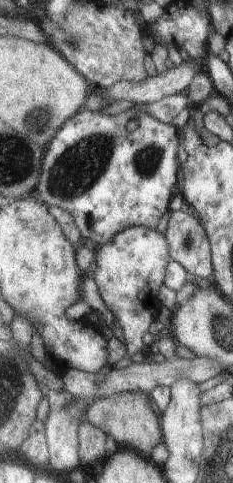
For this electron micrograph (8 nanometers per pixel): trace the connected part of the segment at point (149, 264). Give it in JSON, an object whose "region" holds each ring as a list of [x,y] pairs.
{"region":[[[149,225],[129,227],[98,250],[95,259],[98,267],[93,277],[106,305],[123,328],[127,347],[126,355],[110,368],[123,369],[140,357],[141,349],[145,347],[145,335],[151,331],[165,306],[161,301],[161,289],[167,283],[169,266],[173,260],[168,235]]]}

